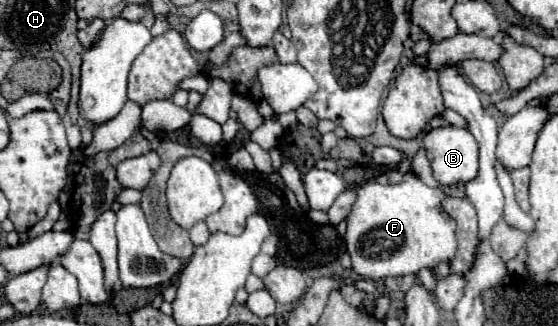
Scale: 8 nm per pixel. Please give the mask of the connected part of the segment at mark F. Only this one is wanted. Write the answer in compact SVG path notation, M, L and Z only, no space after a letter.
M414 173L404 175L398 185L380 185L376 181L360 185L344 235L352 271L378 281L396 275L418 275L420 269L432 271L440 261L450 261L456 253L456 223L442 209L444 197L440 189L424 185Z

